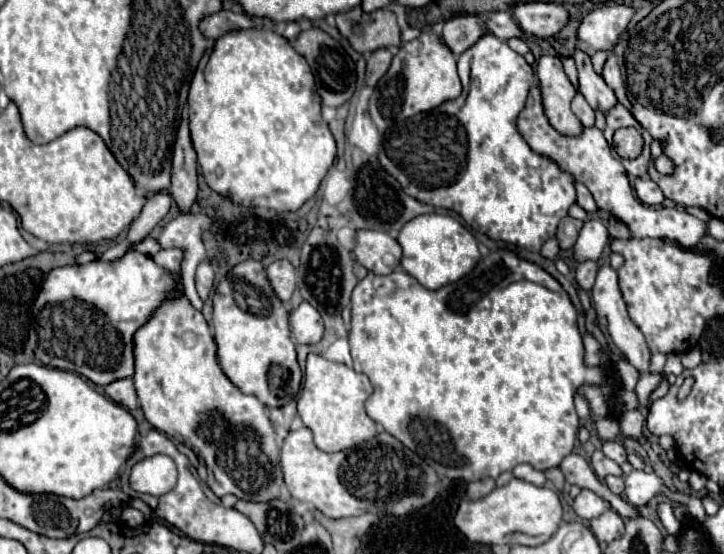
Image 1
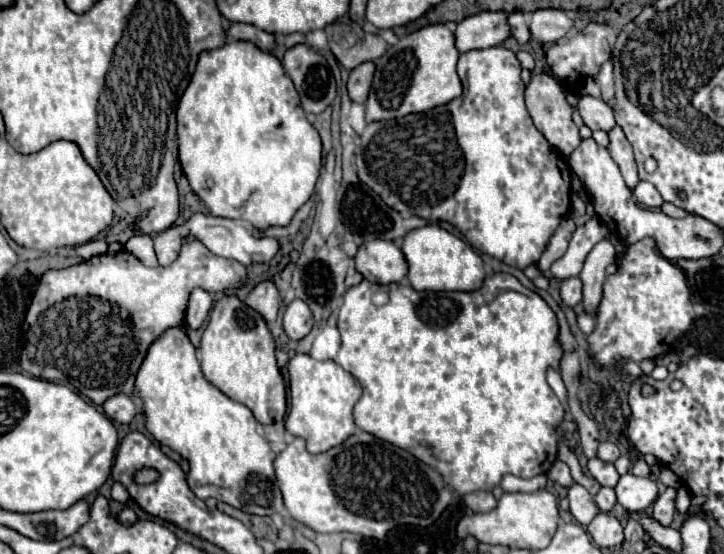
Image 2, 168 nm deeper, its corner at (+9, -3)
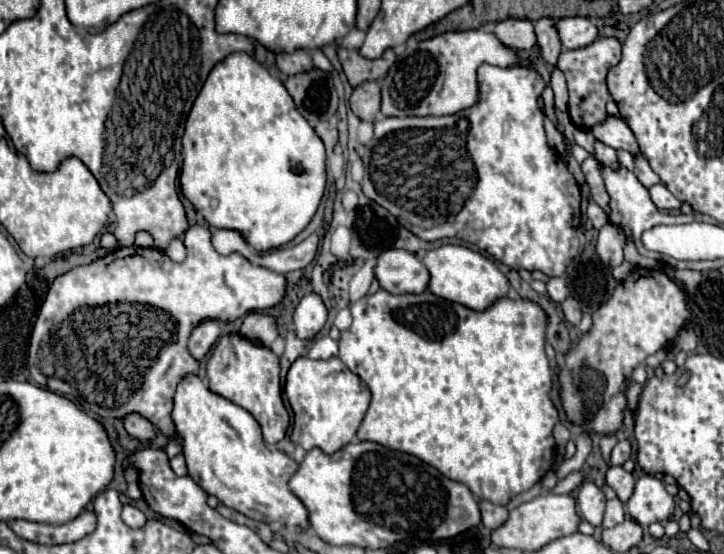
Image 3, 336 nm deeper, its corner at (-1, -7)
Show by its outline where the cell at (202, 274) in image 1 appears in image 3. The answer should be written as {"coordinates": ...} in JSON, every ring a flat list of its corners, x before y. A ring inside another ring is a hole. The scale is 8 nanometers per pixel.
{"coordinates":[[202,320,202,324,198,324,198,328,194,328,188,348,190,354,196,360,202,360,206,356,206,352,216,344,220,336,220,324,216,320]]}

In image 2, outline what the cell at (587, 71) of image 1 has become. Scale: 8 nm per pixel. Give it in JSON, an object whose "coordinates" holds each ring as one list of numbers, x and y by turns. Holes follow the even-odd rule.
{"coordinates":[[582,96,578,102,578,112,590,130,610,132,616,126,612,108,604,100,598,100,592,96]]}

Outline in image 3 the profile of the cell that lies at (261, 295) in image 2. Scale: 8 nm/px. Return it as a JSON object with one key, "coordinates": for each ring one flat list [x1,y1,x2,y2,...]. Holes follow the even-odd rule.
{"coordinates":[[250,312,240,326,240,334,256,340,258,344,270,346,278,336,276,318,268,316,268,314,262,314,262,312]]}

